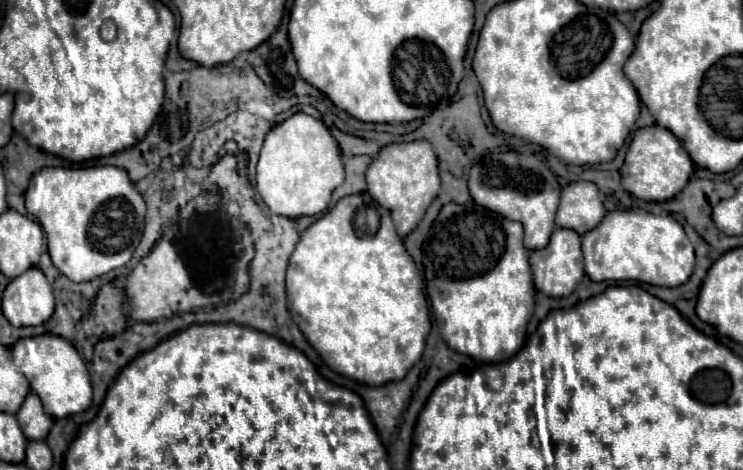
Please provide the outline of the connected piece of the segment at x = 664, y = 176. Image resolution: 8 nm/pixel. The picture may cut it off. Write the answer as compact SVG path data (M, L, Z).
M651 125L635 131L621 167L621 185L637 199L667 201L687 185L693 169L695 165L689 159L689 153L681 147L679 139L671 131L665 131L659 125Z

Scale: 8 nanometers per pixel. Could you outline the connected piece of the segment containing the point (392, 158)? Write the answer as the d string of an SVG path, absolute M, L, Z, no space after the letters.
M425 139L409 143L389 143L367 167L365 181L367 181L367 193L391 213L397 233L405 237L417 227L417 223L425 215L425 209L439 193L437 155L433 153L431 143Z

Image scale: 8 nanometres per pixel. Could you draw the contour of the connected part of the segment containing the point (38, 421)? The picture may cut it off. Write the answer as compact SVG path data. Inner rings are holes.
M29 393L25 397L25 403L21 405L21 409L17 411L15 417L17 417L25 437L35 439L35 441L43 441L53 425L53 419L43 411L41 401L35 393Z

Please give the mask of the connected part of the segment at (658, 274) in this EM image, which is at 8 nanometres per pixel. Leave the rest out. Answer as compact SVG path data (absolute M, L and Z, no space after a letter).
M609 211L605 219L589 233L583 235L585 273L593 281L639 281L657 287L677 287L689 279L695 265L693 245L683 227L669 215L653 215L641 211Z

